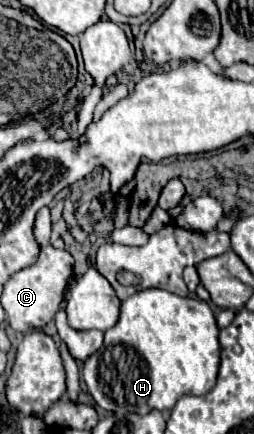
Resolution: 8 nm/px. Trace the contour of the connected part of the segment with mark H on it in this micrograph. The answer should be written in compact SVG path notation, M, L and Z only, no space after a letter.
M144 289L144 291L138 291L134 293L132 297L128 297L126 301L122 301L122 307L120 307L120 319L114 327L110 327L108 331L104 331L104 345L94 353L90 355L86 361L84 361L84 371L82 371L82 377L88 385L88 393L92 395L92 399L106 411L116 411L116 409L122 409L122 413L140 413L140 415L146 415L154 409L158 411L164 411L164 409L172 409L174 403L182 397L182 395L204 395L212 389L212 385L216 383L216 375L218 375L218 365L220 365L220 345L218 345L218 325L216 325L216 319L214 319L214 313L212 309L208 307L208 303L200 301L200 299L190 299L190 297L178 297L170 291L164 291L164 289Z

